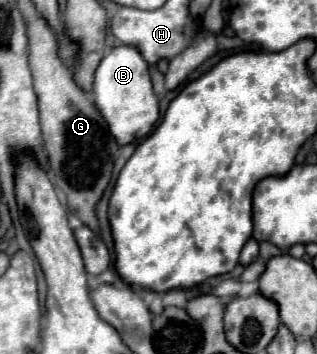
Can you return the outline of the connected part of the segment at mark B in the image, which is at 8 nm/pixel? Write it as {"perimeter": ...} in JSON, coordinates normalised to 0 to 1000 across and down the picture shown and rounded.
{"perimeter":[[[366,130],[347,141],[341,158],[322,164],[297,209],[297,271],[303,305],[341,345],[341,367],[372,401],[372,412],[397,412],[423,395],[461,390],[505,333],[498,277],[479,254],[467,181],[416,130]]]}

